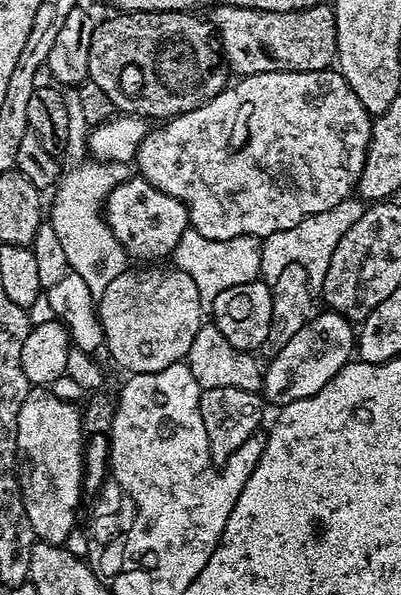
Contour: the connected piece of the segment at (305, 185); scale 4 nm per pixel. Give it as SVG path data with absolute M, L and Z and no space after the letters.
M326 70L324 72L264 72L263 74L255 74L254 76L243 76L236 81L238 84L230 83L226 86L217 97L211 98L207 103L193 109L187 113L180 113L174 116L173 119L166 119L160 126L149 130L146 137L143 138L142 144L139 145L135 157L135 168L139 171L140 179L151 182L151 186L155 186L163 194L167 194L171 198L175 198L179 202L183 202L183 206L189 212L189 227L192 231L203 234L203 238L215 238L216 240L230 240L231 238L239 238L240 236L255 236L264 238L276 231L288 230L293 226L299 225L299 222L305 218L310 218L312 215L320 214L325 210L330 210L333 206L338 206L339 203L354 195L359 178L363 174L363 166L367 158L367 150L369 149L369 141L373 138L373 120L371 119L370 109L363 103L359 102L359 98L355 98L355 90L351 90L351 86L347 86L347 82L341 77L340 71Z

